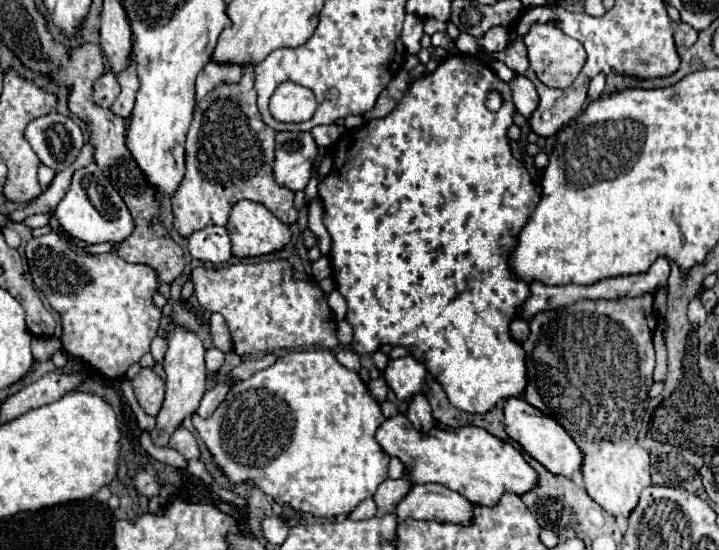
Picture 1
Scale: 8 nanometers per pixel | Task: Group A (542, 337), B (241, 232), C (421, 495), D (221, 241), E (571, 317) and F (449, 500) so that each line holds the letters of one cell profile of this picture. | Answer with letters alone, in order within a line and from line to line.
A E
B
C F
D

